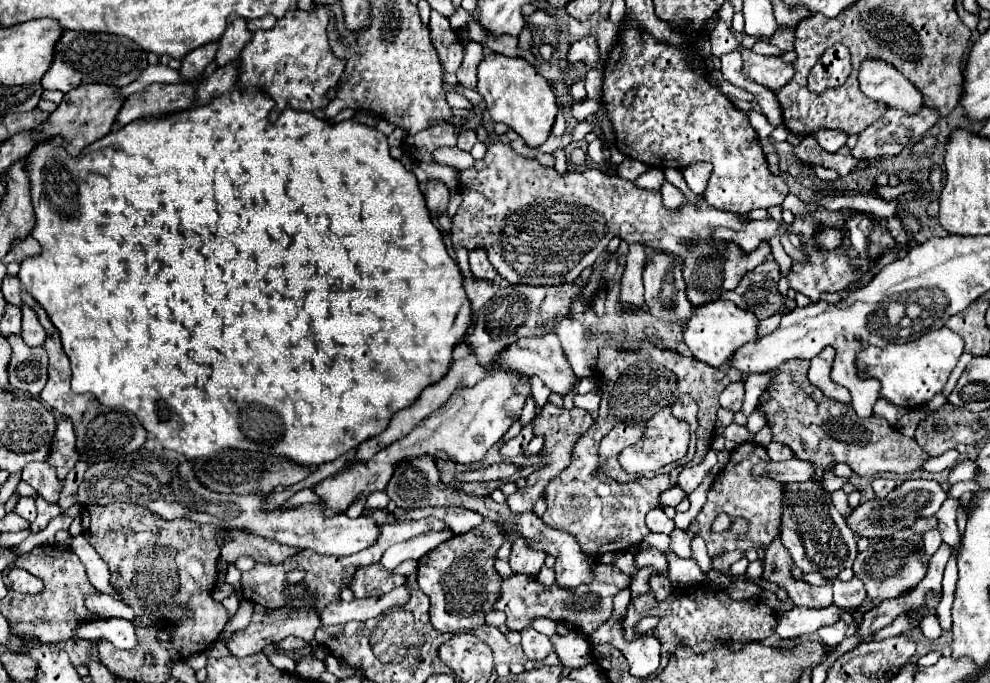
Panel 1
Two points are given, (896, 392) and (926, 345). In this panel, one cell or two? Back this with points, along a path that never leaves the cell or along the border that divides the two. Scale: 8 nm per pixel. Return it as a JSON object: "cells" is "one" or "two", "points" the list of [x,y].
{"cells":"one","points":[[908,369]]}

